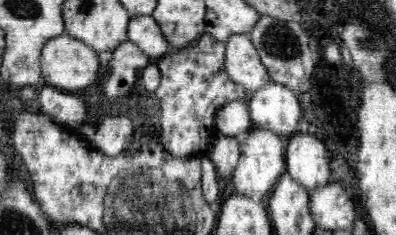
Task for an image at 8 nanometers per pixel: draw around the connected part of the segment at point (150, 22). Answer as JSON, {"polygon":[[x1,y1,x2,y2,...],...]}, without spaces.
{"polygon":[[132,16,127,25,127,39,153,61,168,53,167,41,151,16]]}

